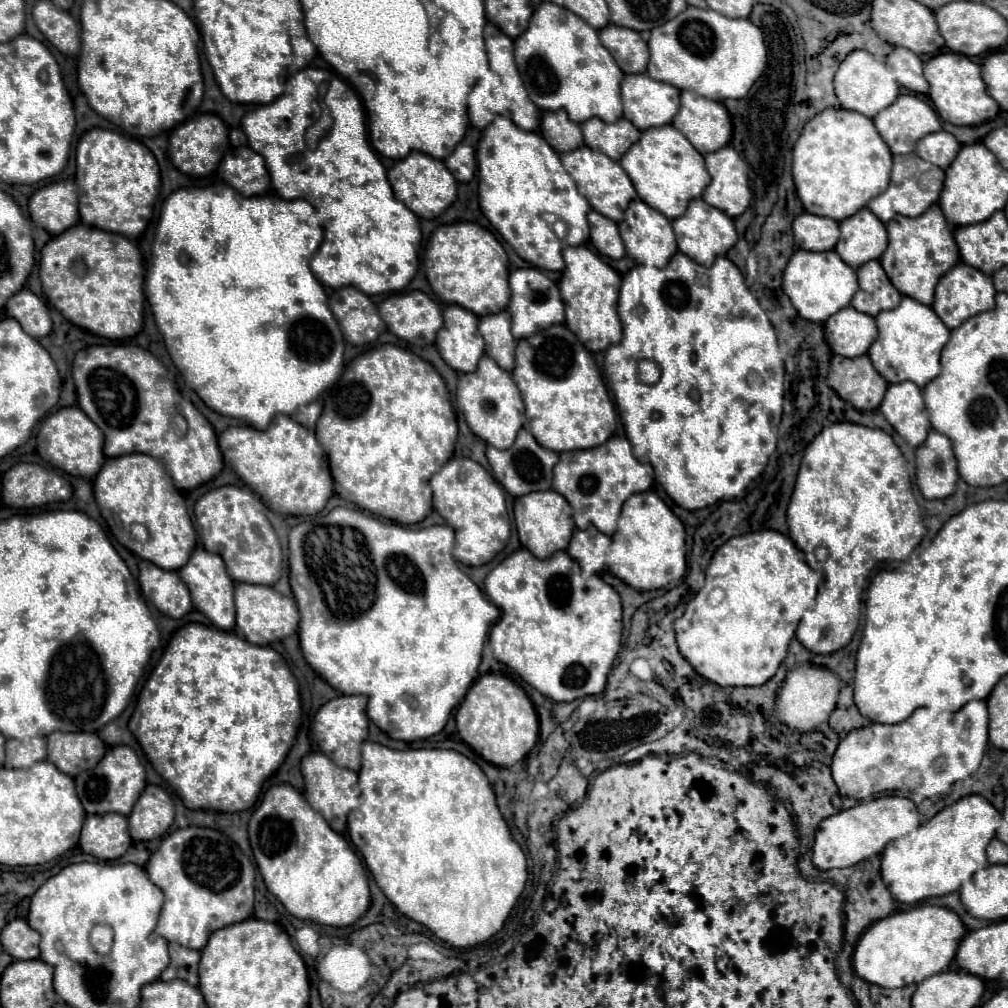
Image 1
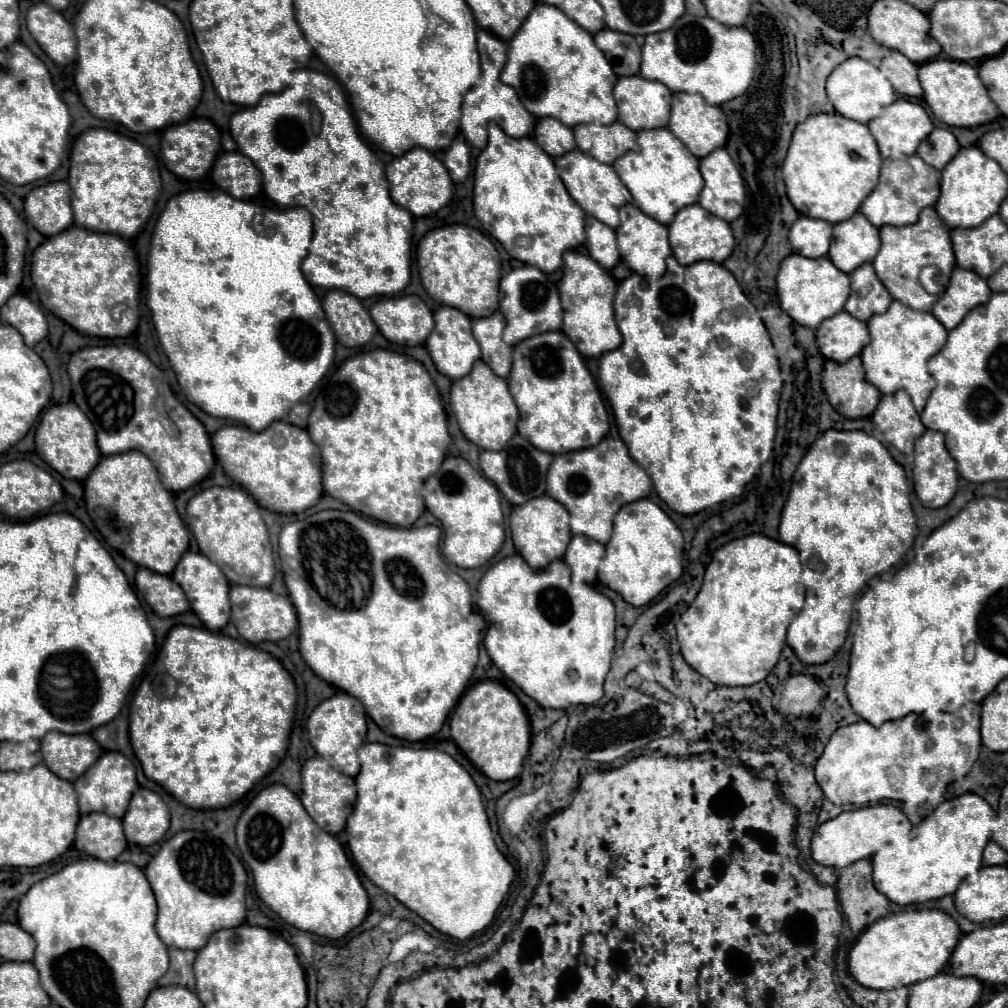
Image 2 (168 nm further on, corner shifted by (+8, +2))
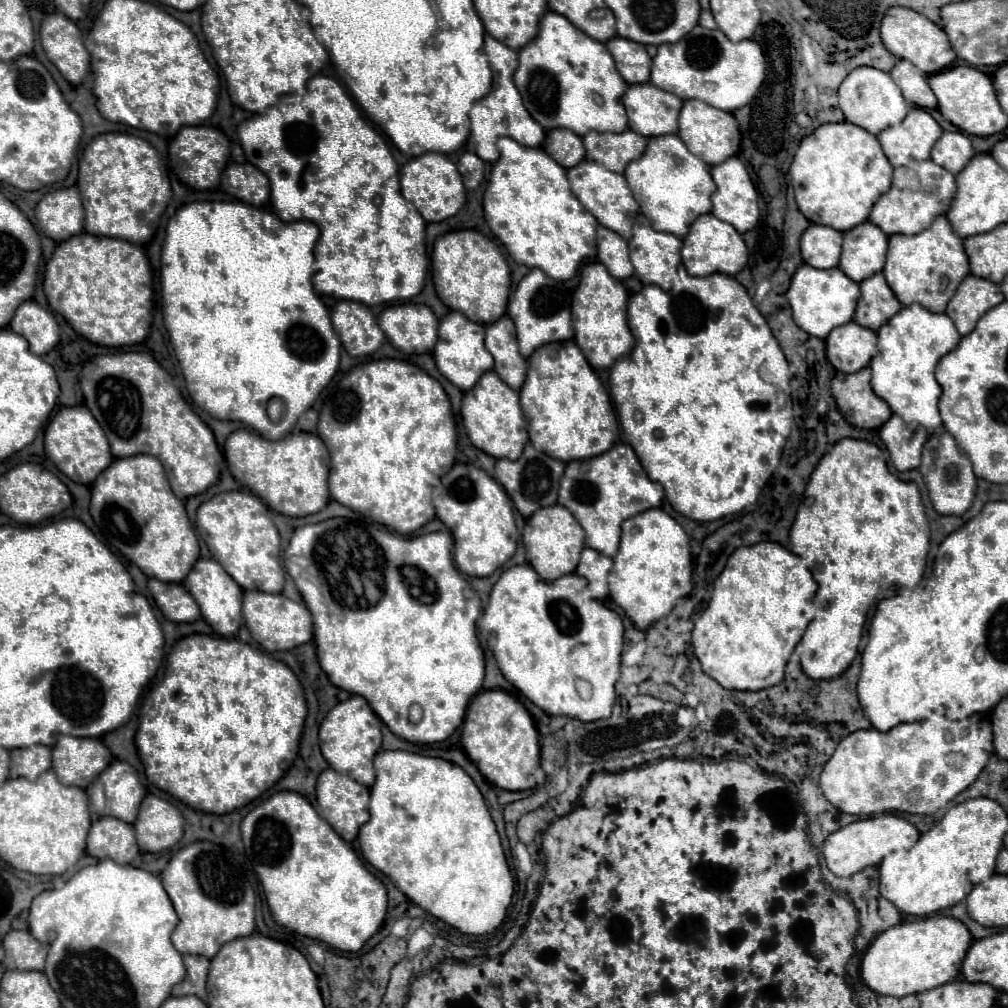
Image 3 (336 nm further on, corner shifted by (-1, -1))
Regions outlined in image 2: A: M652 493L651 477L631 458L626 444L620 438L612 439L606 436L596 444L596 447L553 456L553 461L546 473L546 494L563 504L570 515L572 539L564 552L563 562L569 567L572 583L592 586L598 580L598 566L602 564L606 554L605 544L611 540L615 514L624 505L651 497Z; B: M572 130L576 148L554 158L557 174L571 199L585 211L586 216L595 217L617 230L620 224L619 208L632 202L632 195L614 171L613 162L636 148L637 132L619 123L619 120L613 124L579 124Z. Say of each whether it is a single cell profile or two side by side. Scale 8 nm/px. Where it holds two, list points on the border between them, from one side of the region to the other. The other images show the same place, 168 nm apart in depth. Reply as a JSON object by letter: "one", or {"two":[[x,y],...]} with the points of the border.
{"A":{"two":[[572,536],[575,534],[585,535],[604,545]]},"B":{"two":[[576,148],[594,158],[612,166]]}}

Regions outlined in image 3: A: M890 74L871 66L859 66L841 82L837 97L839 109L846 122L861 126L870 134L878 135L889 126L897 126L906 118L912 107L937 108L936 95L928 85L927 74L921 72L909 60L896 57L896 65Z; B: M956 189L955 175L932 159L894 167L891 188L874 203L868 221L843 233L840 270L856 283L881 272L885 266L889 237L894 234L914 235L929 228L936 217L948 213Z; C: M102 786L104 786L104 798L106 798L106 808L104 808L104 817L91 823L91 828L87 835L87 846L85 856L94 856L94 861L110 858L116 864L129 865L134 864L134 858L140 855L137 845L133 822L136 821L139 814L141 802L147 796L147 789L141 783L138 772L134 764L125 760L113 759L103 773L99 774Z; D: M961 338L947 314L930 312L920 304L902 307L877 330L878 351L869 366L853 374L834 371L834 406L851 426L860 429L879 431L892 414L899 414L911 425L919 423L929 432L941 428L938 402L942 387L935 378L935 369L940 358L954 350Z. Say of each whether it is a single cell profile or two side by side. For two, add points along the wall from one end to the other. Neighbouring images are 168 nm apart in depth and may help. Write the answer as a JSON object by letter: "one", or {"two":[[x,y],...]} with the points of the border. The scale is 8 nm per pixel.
{"A":{"two":[[890,74],[889,76],[903,97],[916,106]]},"B":{"two":[[868,221],[873,222],[889,236]]},"C":{"two":[[104,816],[111,815],[132,824]]},"D":{"two":[[869,366],[871,370],[871,389],[886,402],[893,413]]}}

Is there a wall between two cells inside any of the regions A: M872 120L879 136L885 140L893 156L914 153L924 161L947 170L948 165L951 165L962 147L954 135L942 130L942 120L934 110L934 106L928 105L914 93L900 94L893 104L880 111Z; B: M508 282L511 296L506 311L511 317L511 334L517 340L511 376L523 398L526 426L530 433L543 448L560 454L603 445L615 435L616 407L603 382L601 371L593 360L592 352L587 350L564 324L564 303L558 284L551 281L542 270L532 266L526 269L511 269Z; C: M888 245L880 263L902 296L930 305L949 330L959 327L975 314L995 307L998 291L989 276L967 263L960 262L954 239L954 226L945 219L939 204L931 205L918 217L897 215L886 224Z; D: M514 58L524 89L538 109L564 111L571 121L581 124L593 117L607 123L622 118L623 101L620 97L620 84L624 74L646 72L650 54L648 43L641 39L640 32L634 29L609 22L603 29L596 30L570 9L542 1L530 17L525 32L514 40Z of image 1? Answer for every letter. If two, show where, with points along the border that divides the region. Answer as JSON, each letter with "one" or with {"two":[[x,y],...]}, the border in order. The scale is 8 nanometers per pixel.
{"A":{"two":[[941,130],[929,132],[923,136],[917,142],[913,152]]},"B":{"two":[[563,323],[551,324],[517,340]]},"C":{"two":[[959,262],[949,268],[938,279],[930,305]]},"D":{"two":[[598,30],[599,41],[614,58],[623,74]]}}

